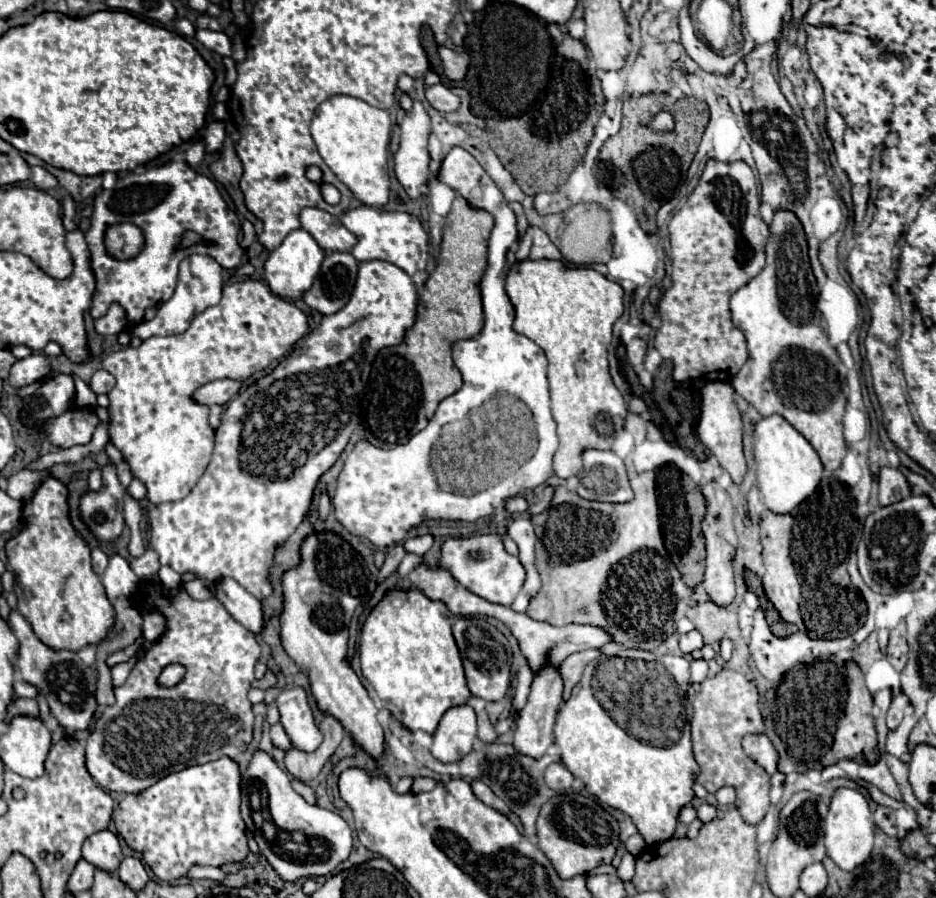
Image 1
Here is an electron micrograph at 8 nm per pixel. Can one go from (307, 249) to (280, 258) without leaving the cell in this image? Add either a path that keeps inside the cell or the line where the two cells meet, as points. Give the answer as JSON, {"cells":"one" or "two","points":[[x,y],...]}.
{"cells":"one","points":[[302,243],[286,255]]}

